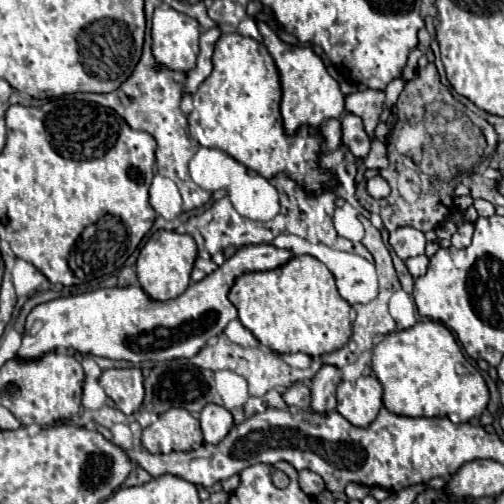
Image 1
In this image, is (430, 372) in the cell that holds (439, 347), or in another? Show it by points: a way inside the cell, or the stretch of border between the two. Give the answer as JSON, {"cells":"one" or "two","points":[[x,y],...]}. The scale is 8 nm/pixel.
{"cells":"one","points":[[430,359]]}

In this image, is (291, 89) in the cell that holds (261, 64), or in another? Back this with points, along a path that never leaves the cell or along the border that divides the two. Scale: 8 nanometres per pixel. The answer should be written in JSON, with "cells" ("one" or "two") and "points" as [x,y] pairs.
{"cells":"two","points":[[263,43],[272,55],[280,73],[282,85],[281,115],[286,132],[292,135],[298,128],[305,125],[321,127]]}

